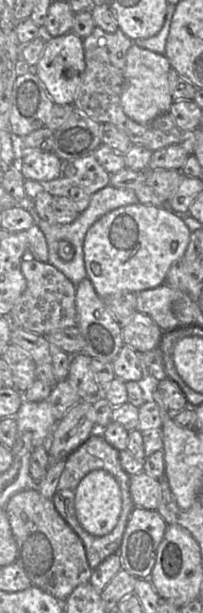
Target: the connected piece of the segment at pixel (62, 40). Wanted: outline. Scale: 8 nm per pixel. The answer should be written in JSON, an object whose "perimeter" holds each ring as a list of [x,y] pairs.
{"perimeter":[[[72,32],[48,39],[33,72],[44,84],[54,104],[73,105],[76,92],[85,73],[83,39]]]}

